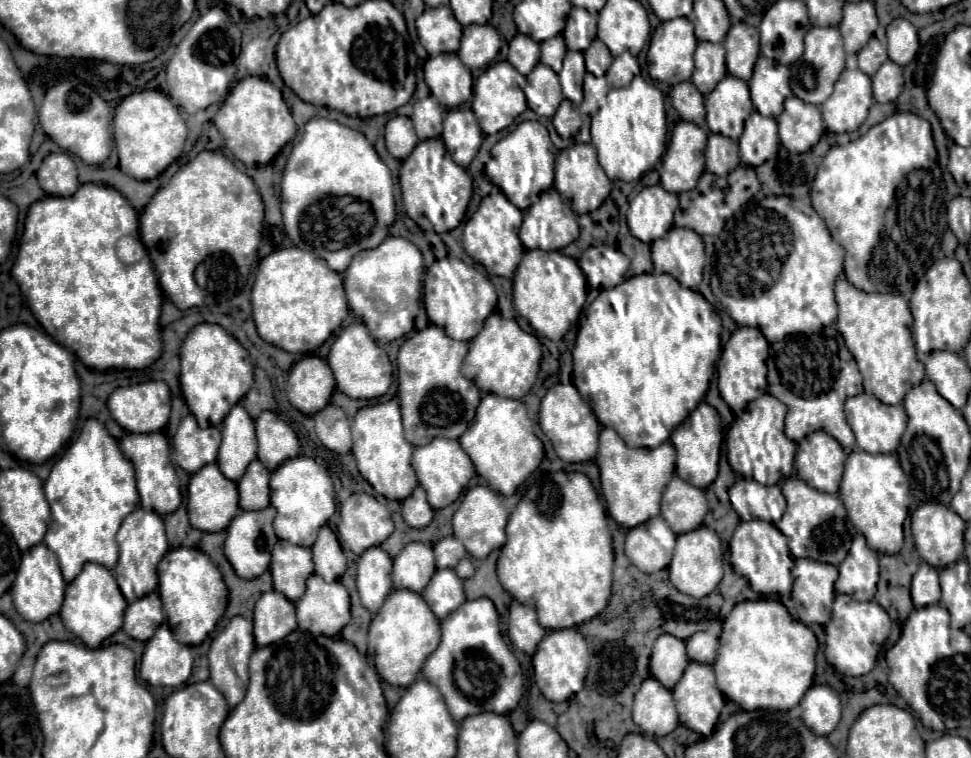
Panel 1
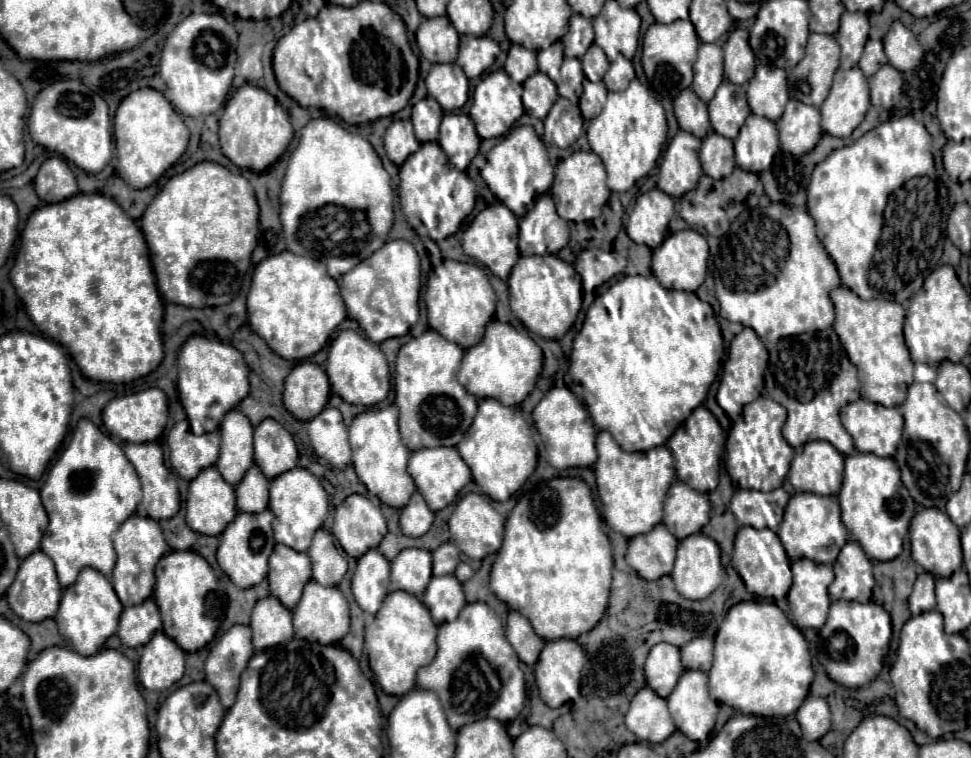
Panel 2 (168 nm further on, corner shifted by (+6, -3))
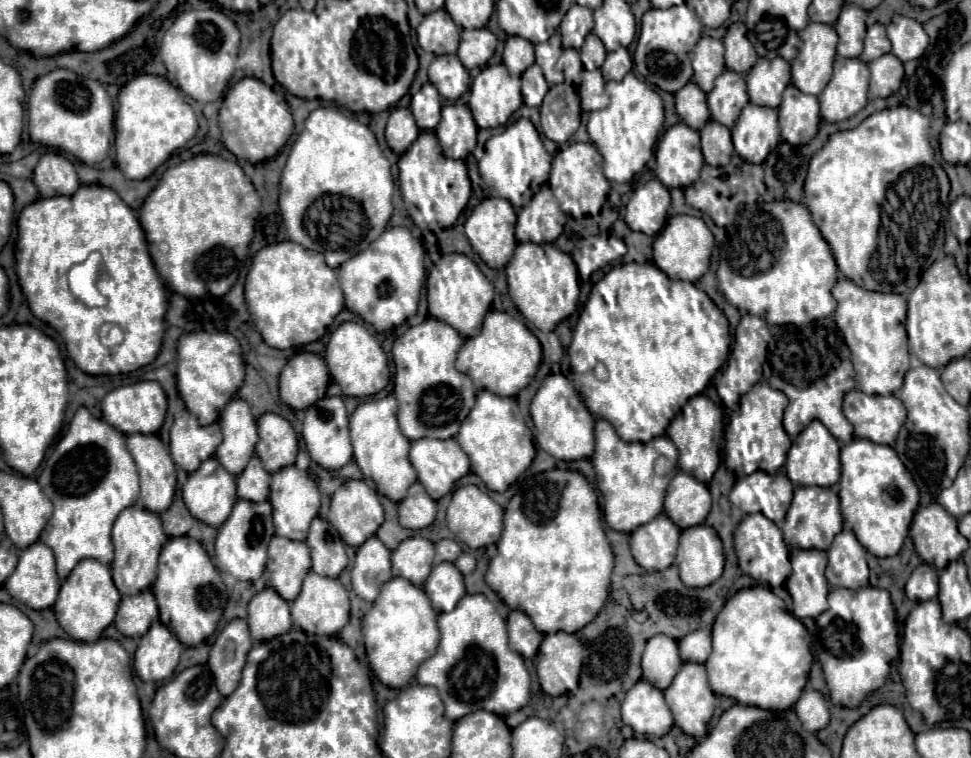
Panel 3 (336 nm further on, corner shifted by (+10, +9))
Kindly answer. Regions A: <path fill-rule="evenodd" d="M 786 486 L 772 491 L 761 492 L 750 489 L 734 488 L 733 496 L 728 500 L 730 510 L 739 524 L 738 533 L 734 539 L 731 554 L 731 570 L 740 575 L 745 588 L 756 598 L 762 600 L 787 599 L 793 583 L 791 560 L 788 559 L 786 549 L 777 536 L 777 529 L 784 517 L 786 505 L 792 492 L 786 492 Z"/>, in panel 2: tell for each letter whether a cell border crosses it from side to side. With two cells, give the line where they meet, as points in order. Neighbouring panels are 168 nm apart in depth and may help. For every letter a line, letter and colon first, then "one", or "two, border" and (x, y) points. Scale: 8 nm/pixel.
A: two, border (739, 527), (741, 525), (751, 525), (756, 528), (769, 527), (776, 533)

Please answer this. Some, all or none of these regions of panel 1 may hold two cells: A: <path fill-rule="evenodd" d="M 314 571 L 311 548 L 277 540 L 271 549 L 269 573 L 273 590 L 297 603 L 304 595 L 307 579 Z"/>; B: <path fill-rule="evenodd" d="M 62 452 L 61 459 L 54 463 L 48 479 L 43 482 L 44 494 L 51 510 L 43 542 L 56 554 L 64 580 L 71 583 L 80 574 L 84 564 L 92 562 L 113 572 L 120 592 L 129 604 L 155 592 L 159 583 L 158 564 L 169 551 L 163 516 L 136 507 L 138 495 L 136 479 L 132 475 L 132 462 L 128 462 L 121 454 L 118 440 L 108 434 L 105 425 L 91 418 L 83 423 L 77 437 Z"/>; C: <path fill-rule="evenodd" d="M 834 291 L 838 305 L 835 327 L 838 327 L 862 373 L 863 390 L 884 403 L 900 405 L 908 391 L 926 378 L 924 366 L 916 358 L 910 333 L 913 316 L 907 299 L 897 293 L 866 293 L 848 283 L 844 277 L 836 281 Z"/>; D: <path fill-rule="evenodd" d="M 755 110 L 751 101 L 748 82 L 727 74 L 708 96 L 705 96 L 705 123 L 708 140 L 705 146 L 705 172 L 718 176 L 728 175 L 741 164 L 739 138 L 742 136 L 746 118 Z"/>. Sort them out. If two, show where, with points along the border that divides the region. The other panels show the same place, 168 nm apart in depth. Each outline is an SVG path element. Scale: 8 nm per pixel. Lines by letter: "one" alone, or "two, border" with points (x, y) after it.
A: one
B: two, border (136, 508), (121, 521), (115, 534), (118, 557), (112, 570)
C: one
D: two, border (709, 133), (721, 134), (737, 141)

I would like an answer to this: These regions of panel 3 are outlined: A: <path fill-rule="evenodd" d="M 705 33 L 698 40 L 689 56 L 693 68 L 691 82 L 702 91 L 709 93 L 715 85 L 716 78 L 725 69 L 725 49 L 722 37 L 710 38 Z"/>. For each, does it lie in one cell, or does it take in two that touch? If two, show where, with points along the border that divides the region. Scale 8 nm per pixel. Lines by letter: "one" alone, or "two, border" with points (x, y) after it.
A: one

